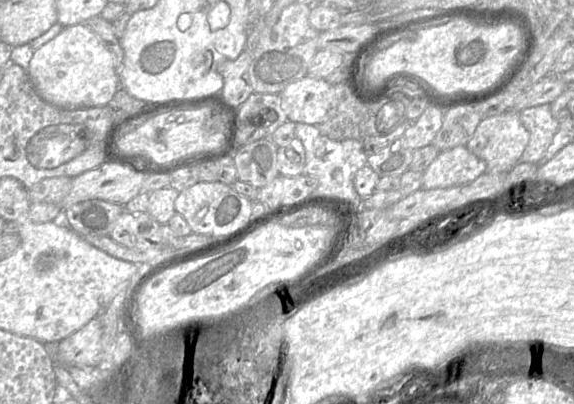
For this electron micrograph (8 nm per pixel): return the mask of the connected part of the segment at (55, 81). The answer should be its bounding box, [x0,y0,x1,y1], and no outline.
[26,23,120,109]

